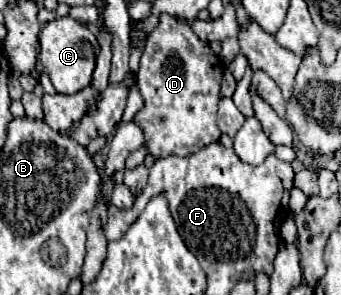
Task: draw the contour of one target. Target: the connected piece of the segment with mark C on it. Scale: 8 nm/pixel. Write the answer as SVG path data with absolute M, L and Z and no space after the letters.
M72 17L54 19L46 23L44 29L40 31L40 55L38 57L58 93L72 95L90 85L92 71L96 67L96 55L94 55L94 47L90 39L94 39L94 35L88 31L88 27L78 23Z

